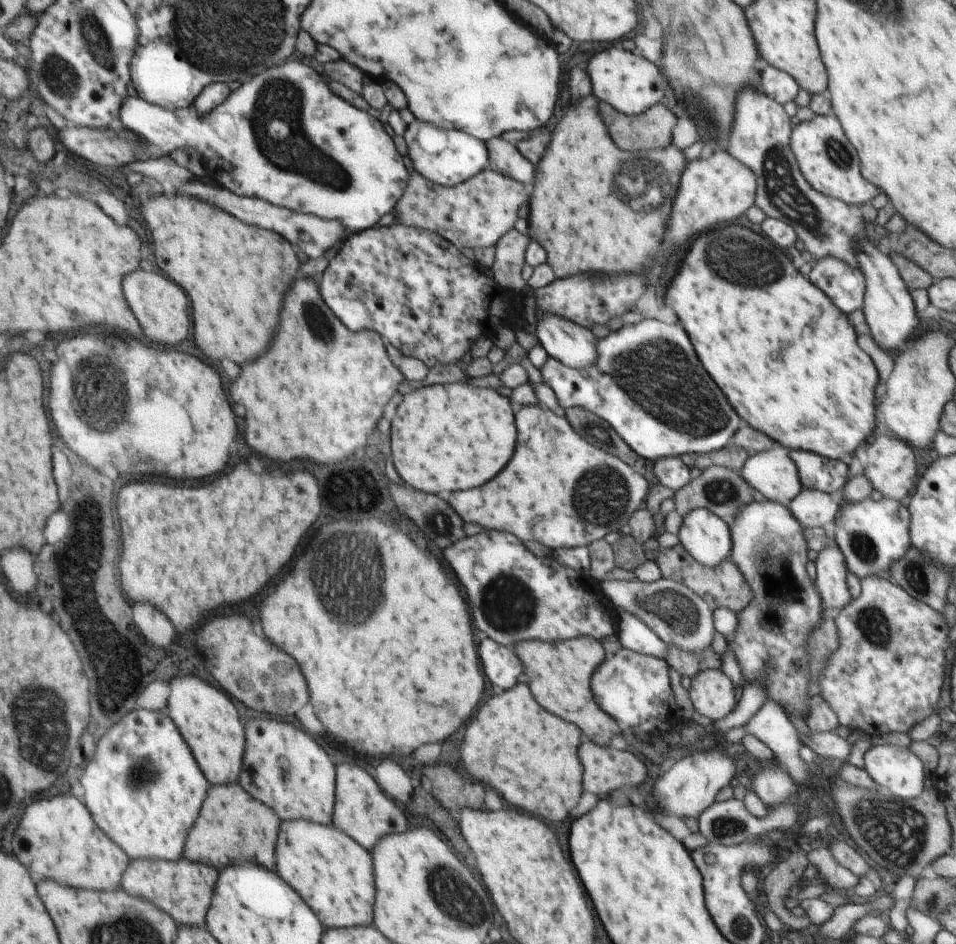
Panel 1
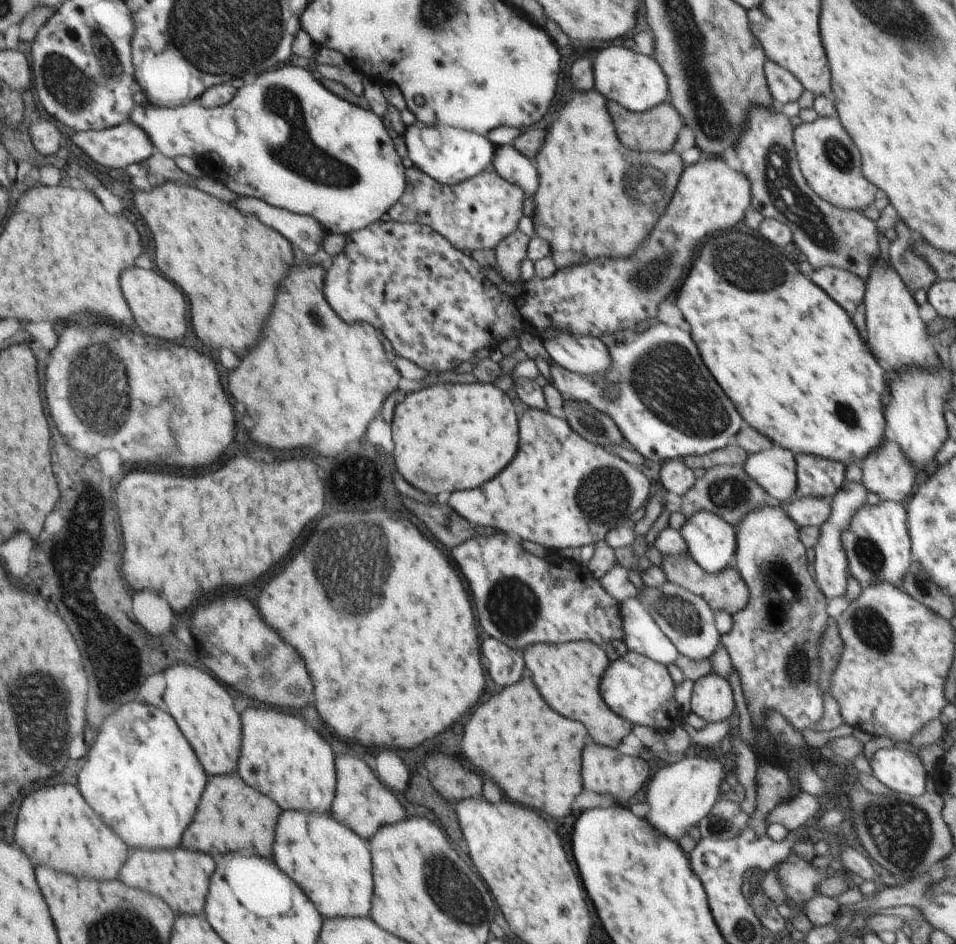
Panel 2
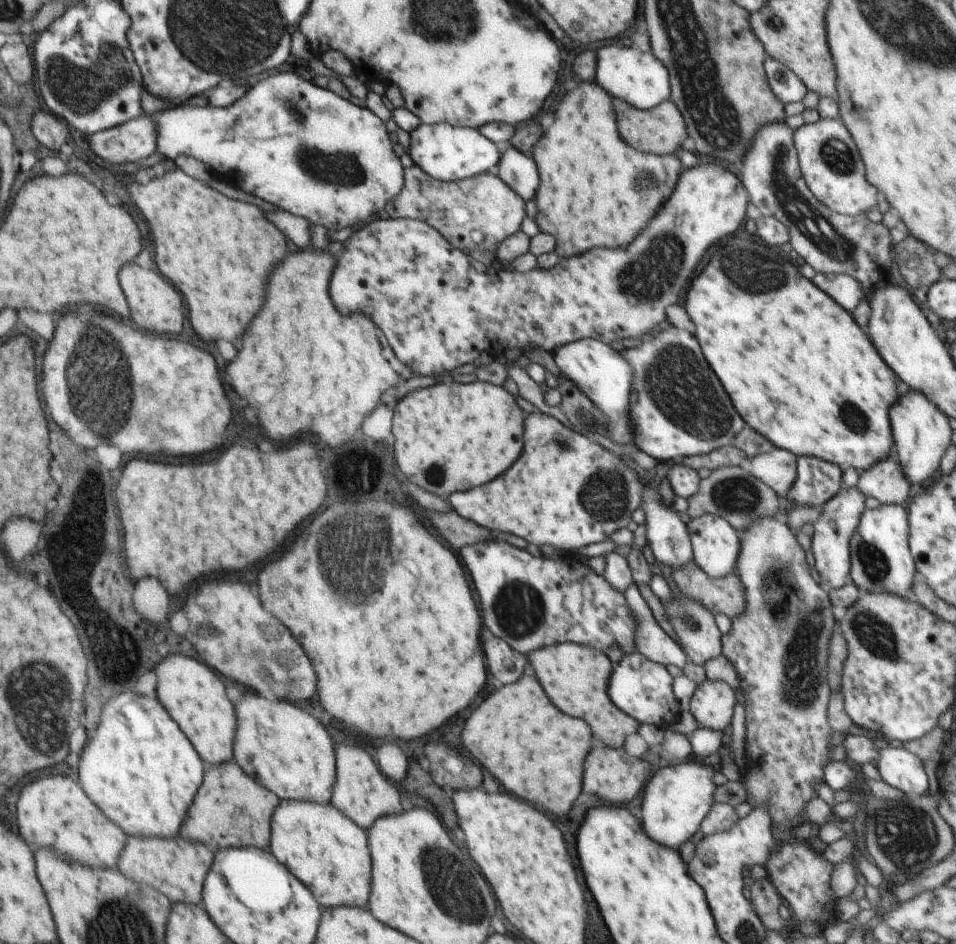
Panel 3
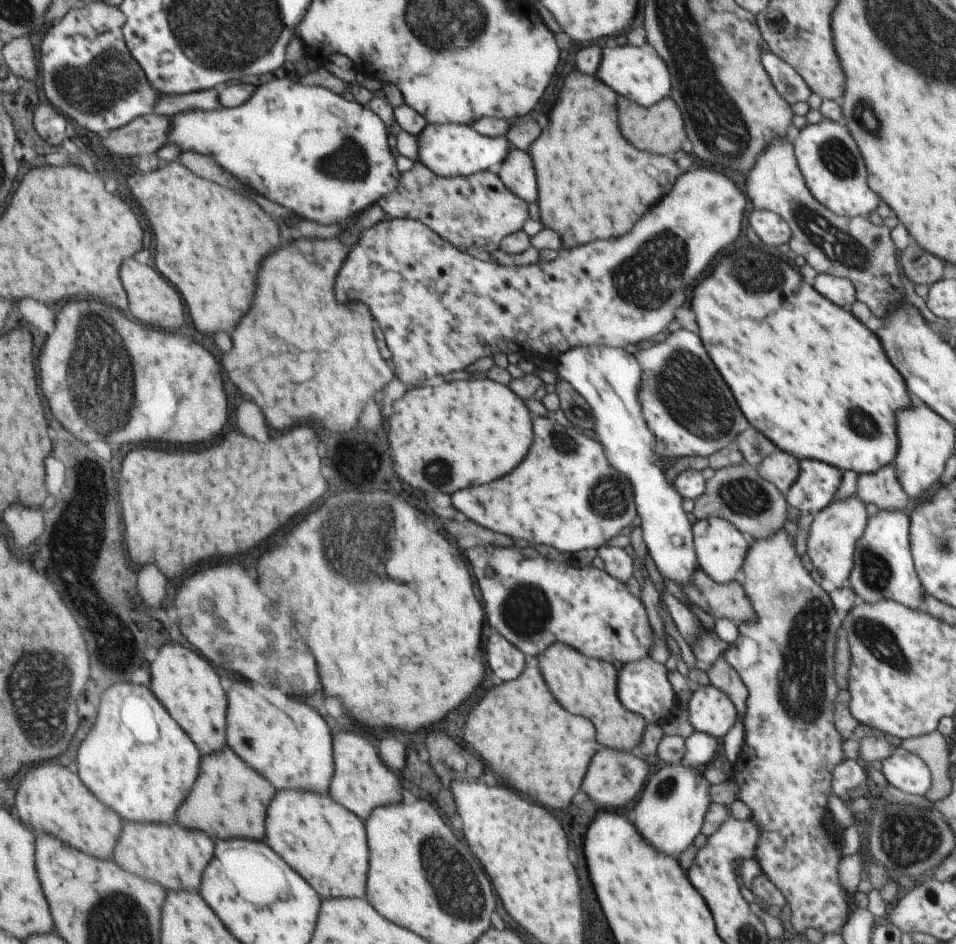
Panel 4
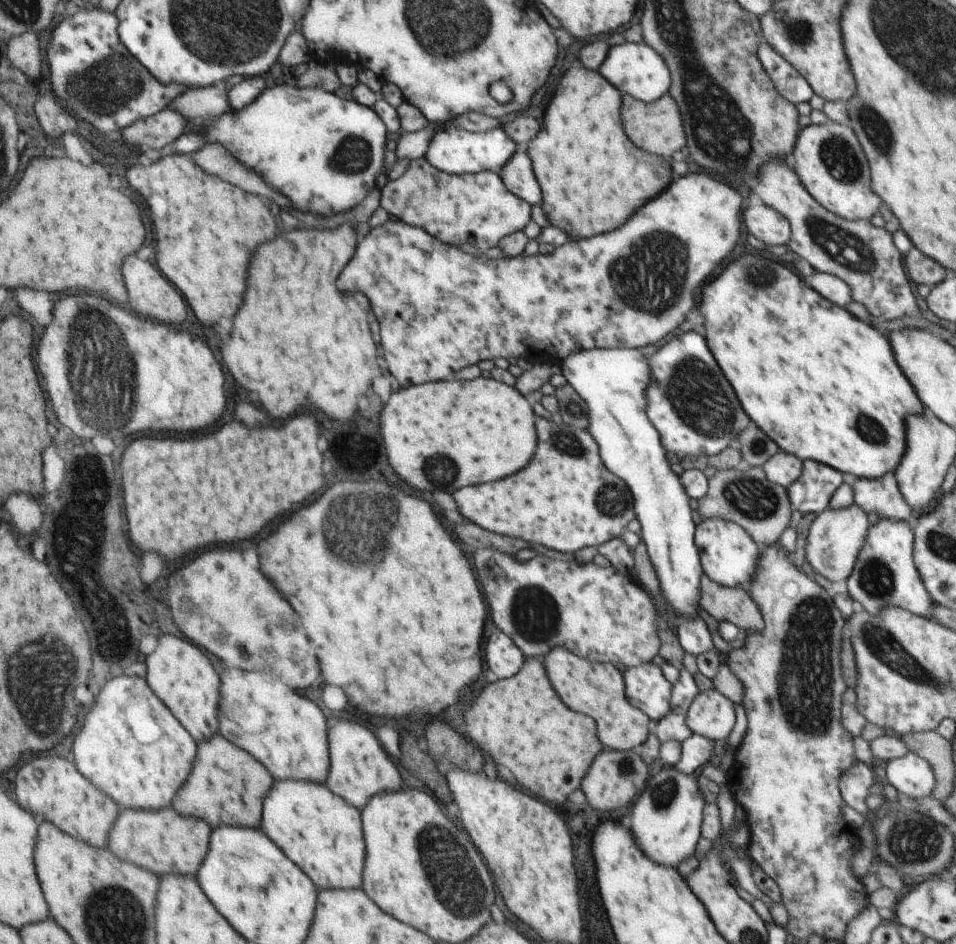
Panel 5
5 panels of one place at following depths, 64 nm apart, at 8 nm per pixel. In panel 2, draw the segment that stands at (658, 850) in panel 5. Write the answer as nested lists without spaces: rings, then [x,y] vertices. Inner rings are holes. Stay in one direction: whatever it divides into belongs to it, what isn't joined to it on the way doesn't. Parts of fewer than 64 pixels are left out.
[[[687,754],[682,760],[668,764],[650,780],[647,802],[650,806],[646,820],[658,830],[666,832],[668,838],[682,836],[712,810],[720,798],[720,785],[726,781],[728,772],[717,758],[705,758],[704,754]]]

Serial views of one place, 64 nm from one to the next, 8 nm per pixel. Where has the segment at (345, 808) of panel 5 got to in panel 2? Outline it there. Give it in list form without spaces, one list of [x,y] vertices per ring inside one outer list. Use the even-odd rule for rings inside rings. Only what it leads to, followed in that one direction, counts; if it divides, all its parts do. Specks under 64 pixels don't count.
[[[284,812],[275,828],[274,862],[278,868],[306,890],[324,918],[370,916],[373,872],[366,842],[339,823],[332,814]]]

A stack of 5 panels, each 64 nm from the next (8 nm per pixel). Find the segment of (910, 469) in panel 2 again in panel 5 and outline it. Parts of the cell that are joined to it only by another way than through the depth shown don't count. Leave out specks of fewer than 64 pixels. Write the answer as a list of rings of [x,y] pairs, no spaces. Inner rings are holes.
[[[894,472],[883,474],[877,479],[858,478],[853,491],[854,503],[859,504],[867,514],[876,512],[880,518],[908,521],[912,530],[918,526],[917,514],[900,492]]]

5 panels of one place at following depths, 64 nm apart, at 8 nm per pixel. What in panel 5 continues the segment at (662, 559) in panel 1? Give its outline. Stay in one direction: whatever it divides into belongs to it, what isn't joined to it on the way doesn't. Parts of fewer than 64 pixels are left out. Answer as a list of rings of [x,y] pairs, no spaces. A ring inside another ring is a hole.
[[[701,576],[699,606],[715,623],[728,621],[740,630],[762,630],[764,621],[756,603],[742,587],[727,587]]]

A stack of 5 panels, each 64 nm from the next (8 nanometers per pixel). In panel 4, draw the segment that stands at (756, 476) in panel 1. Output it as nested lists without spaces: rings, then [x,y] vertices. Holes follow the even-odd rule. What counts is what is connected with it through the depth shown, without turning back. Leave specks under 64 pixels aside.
[[[776,450],[770,456],[764,457],[756,470],[764,480],[774,483],[786,496],[788,489],[798,478],[799,459],[793,454]]]

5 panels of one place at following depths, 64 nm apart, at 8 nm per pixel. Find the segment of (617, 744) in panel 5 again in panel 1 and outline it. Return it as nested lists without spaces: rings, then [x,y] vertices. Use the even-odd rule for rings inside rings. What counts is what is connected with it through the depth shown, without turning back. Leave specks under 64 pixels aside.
[[[580,635],[564,642],[532,639],[530,642],[518,642],[516,654],[530,680],[530,692],[544,710],[576,724],[584,738],[590,738],[599,745],[608,745],[612,736],[621,734],[617,721],[598,706],[588,686],[594,669],[606,658],[601,641],[590,635]]]

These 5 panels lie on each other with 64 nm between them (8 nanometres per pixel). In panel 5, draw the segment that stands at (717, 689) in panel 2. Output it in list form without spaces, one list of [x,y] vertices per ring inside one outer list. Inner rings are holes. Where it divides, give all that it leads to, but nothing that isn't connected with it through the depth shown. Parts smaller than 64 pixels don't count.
[[[719,690],[699,691],[689,706],[685,721],[694,733],[722,744],[736,722],[734,703]]]

